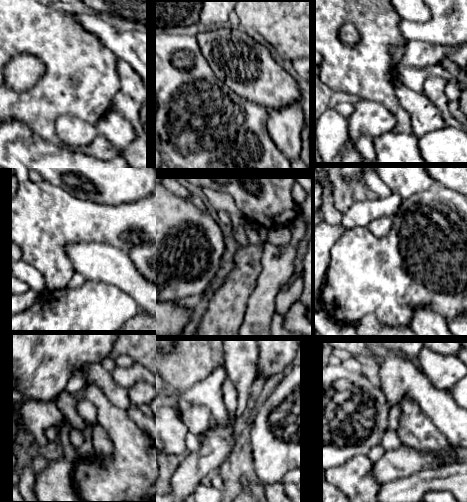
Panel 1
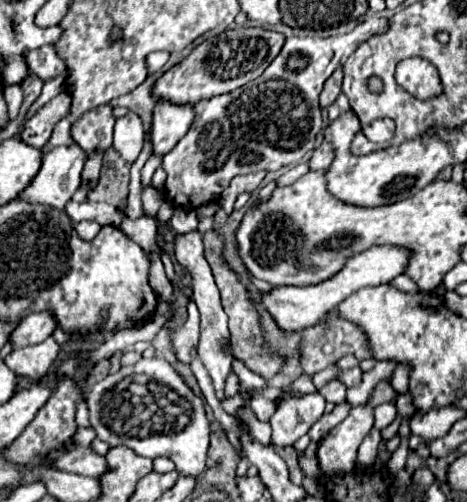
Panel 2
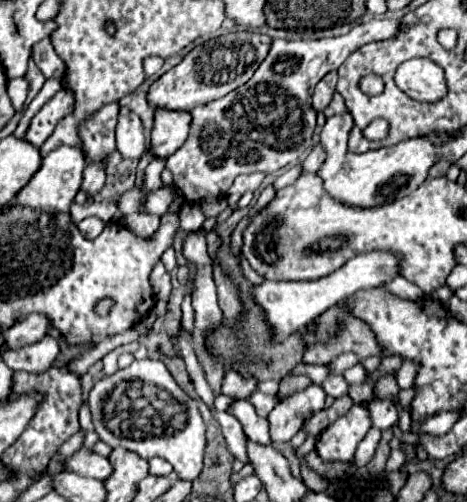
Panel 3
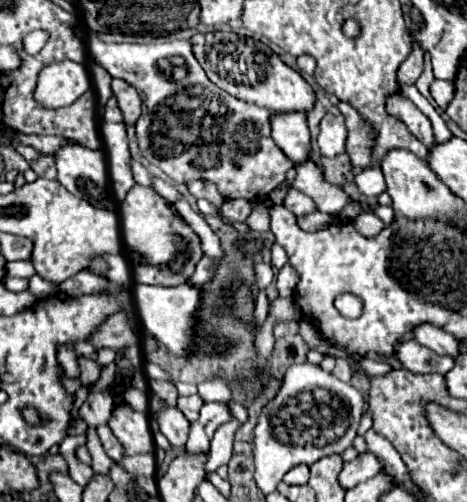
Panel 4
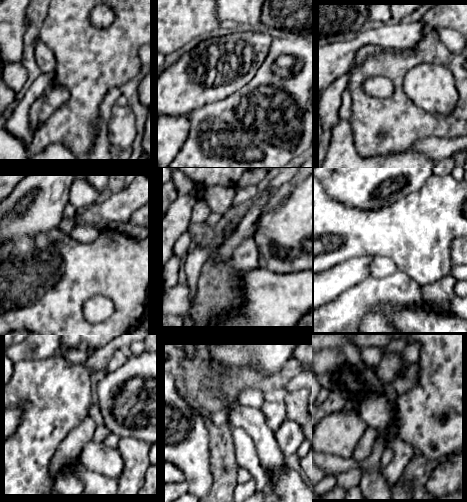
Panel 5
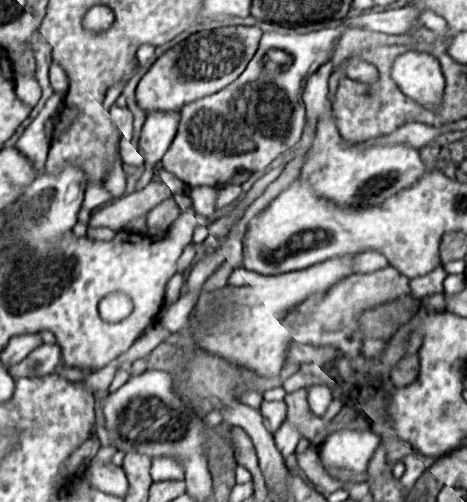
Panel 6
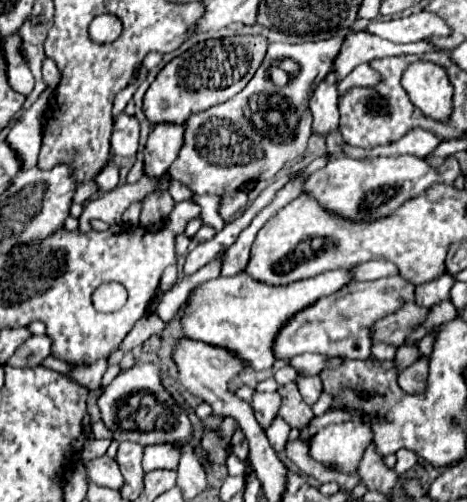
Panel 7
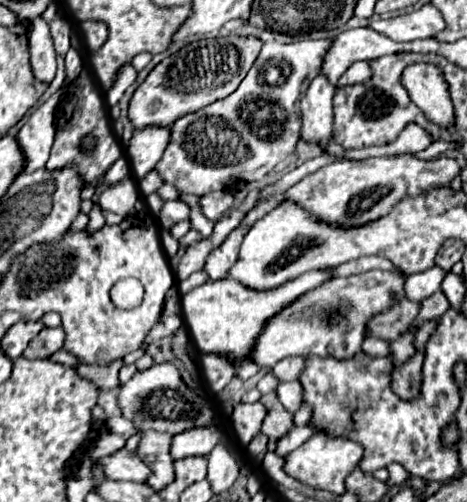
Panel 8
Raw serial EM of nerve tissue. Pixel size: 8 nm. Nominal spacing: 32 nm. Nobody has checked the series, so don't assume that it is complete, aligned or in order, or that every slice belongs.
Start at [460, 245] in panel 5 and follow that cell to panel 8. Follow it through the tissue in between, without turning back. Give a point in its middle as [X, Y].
[451, 254]

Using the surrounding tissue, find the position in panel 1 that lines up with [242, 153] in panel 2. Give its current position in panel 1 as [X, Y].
[225, 161]

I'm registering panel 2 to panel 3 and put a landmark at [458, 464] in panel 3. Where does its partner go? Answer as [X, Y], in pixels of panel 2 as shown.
[458, 465]

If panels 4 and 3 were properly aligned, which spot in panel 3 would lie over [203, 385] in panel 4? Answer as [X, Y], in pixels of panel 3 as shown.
[250, 381]

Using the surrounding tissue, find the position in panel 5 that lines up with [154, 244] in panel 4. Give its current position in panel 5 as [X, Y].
[298, 228]

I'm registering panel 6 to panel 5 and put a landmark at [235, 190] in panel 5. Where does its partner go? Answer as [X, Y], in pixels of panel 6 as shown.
[220, 191]

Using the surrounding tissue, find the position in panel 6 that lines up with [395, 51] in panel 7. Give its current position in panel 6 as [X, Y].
[387, 43]

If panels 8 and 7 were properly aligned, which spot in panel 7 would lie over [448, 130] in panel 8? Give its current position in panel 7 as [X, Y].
[451, 132]

